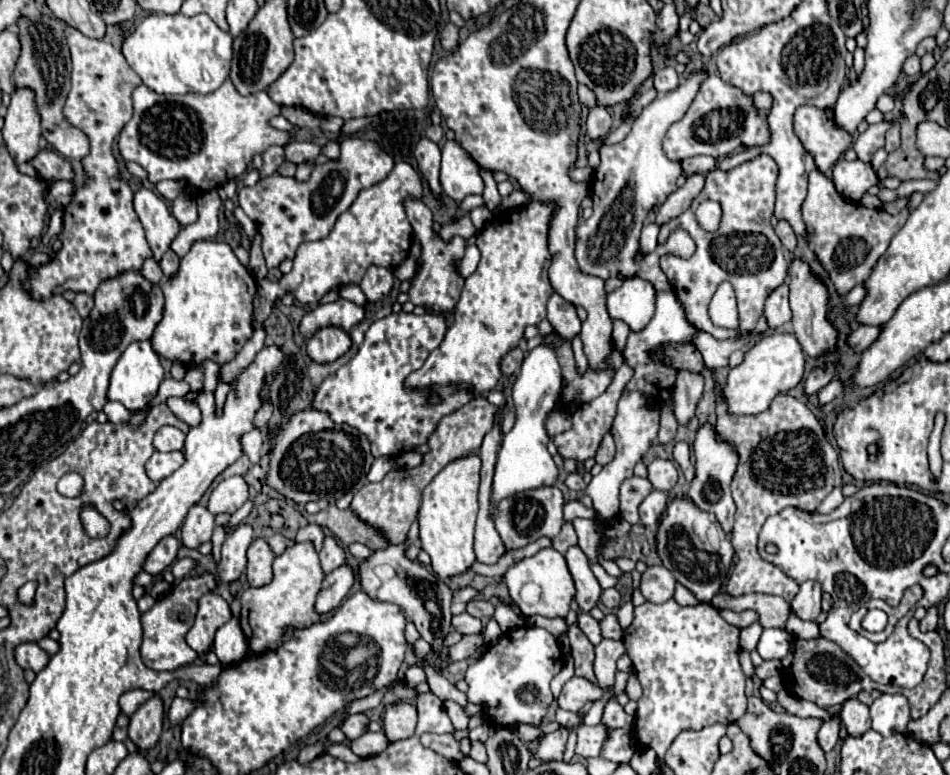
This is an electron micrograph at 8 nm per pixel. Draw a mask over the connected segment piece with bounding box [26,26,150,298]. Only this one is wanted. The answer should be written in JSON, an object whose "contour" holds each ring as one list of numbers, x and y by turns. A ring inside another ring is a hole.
{"contour":[[66,26,66,40,74,70,64,116,90,138,90,154,82,158,88,180,82,188,76,188,70,204,64,208,64,228,58,234,62,242,60,252,48,264,36,268,34,276,26,282,34,298,62,294,64,290,94,294,102,280,128,270,140,270,146,256,150,256,144,228,132,206,132,190,128,182,120,178,118,162,112,152,114,138,132,116,132,92,142,80,112,44,88,38,70,26],[86,200,90,204,86,204]]}

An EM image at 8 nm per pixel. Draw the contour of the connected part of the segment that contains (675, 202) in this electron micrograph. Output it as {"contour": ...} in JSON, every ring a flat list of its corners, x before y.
{"contour":[[692,174,692,176,688,176,686,186,678,188,676,192,672,192,672,194,666,198,666,202,658,208,654,222,656,222,658,226,662,226,662,224,670,222,672,218,680,216,684,210,690,208,692,200,700,194,702,188,704,188,704,176,702,176,702,174]]}

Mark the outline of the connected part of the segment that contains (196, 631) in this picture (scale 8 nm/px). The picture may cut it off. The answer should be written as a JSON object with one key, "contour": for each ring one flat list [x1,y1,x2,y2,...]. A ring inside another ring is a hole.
{"contour":[[216,592,202,596,194,626,190,628,190,632,186,636,188,646,194,648,198,654,206,654,214,644,216,630,222,624,226,624,230,618,232,618,230,606,222,596,218,596]]}

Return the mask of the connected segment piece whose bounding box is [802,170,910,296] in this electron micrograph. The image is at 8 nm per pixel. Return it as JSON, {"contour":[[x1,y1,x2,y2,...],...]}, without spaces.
{"contour":[[812,170,808,174,808,194,802,202,802,220,806,224,804,240,808,248,816,254,818,262,830,276,836,292,842,296,850,292,854,286,862,284,866,276,870,276,874,264,886,252,886,244,890,236,902,228,908,218,908,208,902,208,898,214,888,214,886,210,870,210,862,204,854,204,842,198,834,182,826,178,820,170]]}

